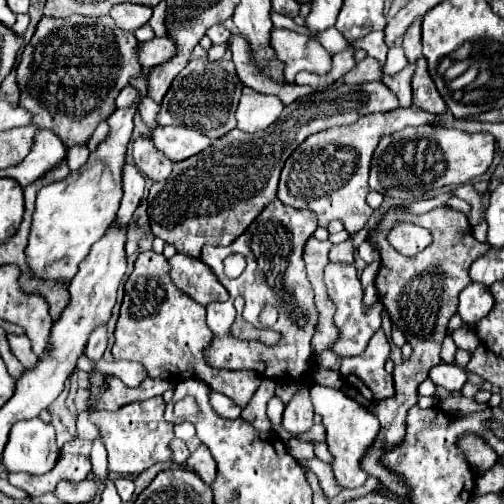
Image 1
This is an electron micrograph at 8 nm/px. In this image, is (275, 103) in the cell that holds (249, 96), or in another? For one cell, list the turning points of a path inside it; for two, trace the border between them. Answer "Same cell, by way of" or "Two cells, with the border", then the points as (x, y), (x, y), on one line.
Same cell, by way of (262, 100)

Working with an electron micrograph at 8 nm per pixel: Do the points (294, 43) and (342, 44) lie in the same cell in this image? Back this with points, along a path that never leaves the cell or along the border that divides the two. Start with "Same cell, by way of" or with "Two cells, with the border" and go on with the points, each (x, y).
Two cells, with the border (313, 37), (332, 56)

